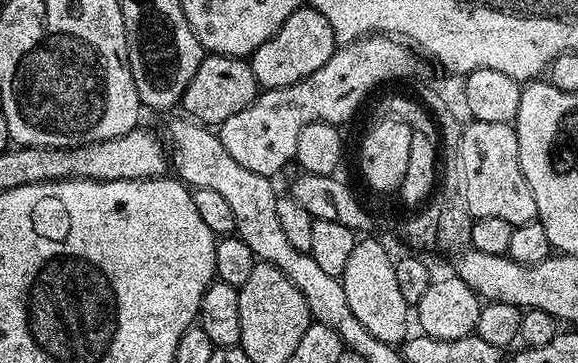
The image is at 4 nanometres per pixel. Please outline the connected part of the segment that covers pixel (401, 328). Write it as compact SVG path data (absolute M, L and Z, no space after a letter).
M367 237L356 240L353 255L349 255L349 263L345 263L345 271L341 278L345 287L345 299L349 299L349 308L353 315L364 325L365 331L381 343L398 346L407 340L407 317L409 321L409 306L401 295L397 283L397 271L393 257L387 254L387 249L379 241Z

